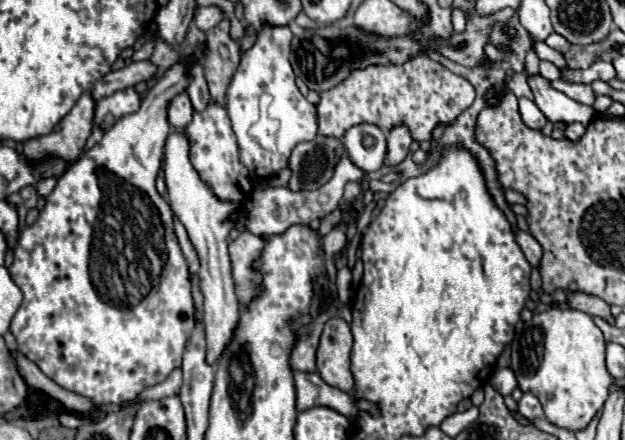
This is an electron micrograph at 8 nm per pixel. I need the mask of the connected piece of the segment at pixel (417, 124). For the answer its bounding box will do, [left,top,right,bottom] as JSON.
[317,56,475,142]

